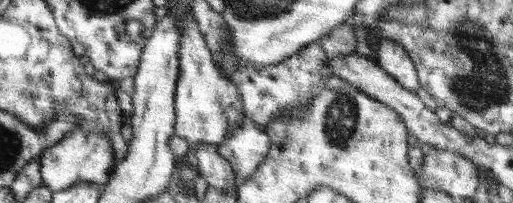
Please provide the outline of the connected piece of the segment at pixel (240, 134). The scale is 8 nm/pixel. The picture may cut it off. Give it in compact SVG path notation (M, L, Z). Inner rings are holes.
M243 118L225 141L217 145L217 153L224 157L236 173L238 182L249 179L256 167L272 149L272 141L264 128Z

